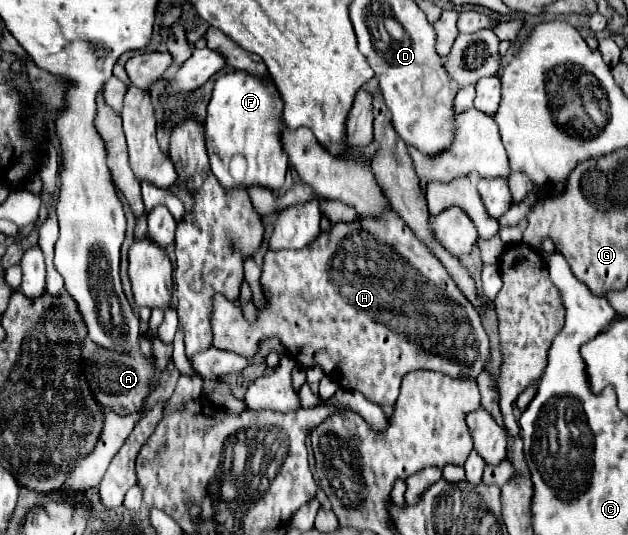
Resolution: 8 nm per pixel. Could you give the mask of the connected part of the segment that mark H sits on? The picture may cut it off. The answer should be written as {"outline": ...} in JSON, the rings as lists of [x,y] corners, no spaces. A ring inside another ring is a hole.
{"outline":[[[387,208],[387,216],[383,216],[383,220],[355,220],[355,222],[337,222],[331,226],[329,232],[321,232],[319,238],[315,240],[315,244],[309,244],[307,248],[301,250],[269,250],[265,254],[265,266],[263,266],[263,274],[261,274],[261,284],[265,288],[269,306],[259,312],[259,318],[255,324],[249,324],[241,310],[225,300],[223,296],[215,296],[213,302],[213,346],[215,348],[223,348],[229,352],[237,352],[243,356],[253,356],[257,352],[257,344],[261,338],[269,338],[269,336],[279,336],[281,342],[285,344],[287,352],[291,358],[297,358],[297,362],[301,366],[309,364],[317,364],[323,368],[323,372],[333,378],[343,390],[359,390],[363,392],[373,404],[379,406],[393,406],[397,402],[399,396],[399,386],[401,386],[401,378],[407,372],[413,370],[439,370],[443,374],[449,374],[453,378],[477,378],[477,374],[483,370],[483,366],[489,360],[489,338],[481,326],[481,318],[477,314],[477,310],[473,308],[473,304],[463,296],[463,292],[459,290],[459,286],[455,284],[455,280],[451,280],[451,274],[447,272],[447,268],[443,268],[443,264],[435,258],[435,254],[431,250],[425,248],[425,244],[411,232],[411,228],[407,228],[407,224],[403,224],[403,220],[399,220],[399,214],[391,208]]]}

